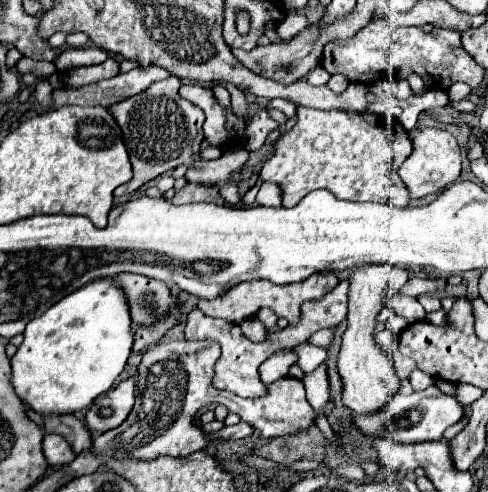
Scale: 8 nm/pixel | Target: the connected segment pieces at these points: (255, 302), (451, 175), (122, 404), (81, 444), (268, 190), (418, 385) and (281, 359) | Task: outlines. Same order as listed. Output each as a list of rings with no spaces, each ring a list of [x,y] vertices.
[[[327,272],[327,274],[313,274],[309,276],[309,280],[302,282],[285,284],[285,286],[277,286],[269,280],[255,280],[255,282],[241,282],[235,288],[231,288],[229,292],[225,292],[223,296],[219,296],[217,300],[199,300],[199,308],[213,318],[223,318],[229,322],[243,322],[247,318],[257,316],[257,312],[261,308],[269,308],[275,312],[277,318],[285,318],[289,324],[297,324],[297,320],[301,320],[301,304],[305,301],[321,300],[321,296],[325,296],[325,292],[331,292],[333,286],[337,286],[339,280],[335,274]]]
[[[413,128],[409,136],[413,142],[413,154],[401,164],[399,176],[407,184],[411,198],[423,198],[451,186],[461,174],[461,154],[455,136],[441,128]]]
[[[127,378],[113,390],[97,396],[97,400],[87,408],[87,428],[91,432],[107,432],[111,428],[117,428],[133,408],[135,386],[137,382],[133,378]]]
[[[49,416],[45,418],[45,432],[61,434],[75,450],[75,454],[81,454],[91,446],[91,434],[85,428],[83,422],[79,422],[75,416]]]
[[[263,182],[255,200],[259,206],[281,206],[281,190],[277,184]]]
[[[415,369],[409,377],[409,382],[414,391],[419,391],[434,385],[434,378],[419,369]]]
[[[273,354],[271,358],[267,358],[261,366],[259,366],[259,376],[263,384],[273,384],[275,380],[287,376],[289,366],[295,362],[295,358],[291,354]]]

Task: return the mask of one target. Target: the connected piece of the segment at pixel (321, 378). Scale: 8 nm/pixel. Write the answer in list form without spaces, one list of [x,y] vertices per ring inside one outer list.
[[[321,364],[315,372],[307,374],[303,378],[303,384],[305,384],[305,390],[307,390],[307,400],[309,404],[315,408],[315,412],[321,412],[327,404],[327,386],[329,386],[329,380],[327,380],[327,368],[325,364]]]

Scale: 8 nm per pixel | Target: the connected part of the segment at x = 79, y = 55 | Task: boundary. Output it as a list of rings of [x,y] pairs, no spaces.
[[[93,46],[93,48],[67,48],[57,58],[57,70],[67,72],[67,70],[73,70],[79,66],[93,66],[93,64],[105,62],[107,58],[109,58],[109,54],[97,46]]]

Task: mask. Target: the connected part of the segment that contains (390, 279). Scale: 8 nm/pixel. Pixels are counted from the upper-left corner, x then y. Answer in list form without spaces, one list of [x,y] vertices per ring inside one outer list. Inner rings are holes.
[[[379,264],[379,266],[359,266],[349,278],[349,314],[347,330],[343,332],[343,344],[337,356],[337,370],[343,382],[341,402],[357,414],[369,414],[383,410],[389,398],[399,388],[399,378],[391,364],[391,358],[375,342],[377,316],[385,308],[385,300],[400,293],[407,284],[407,270],[401,266]]]

